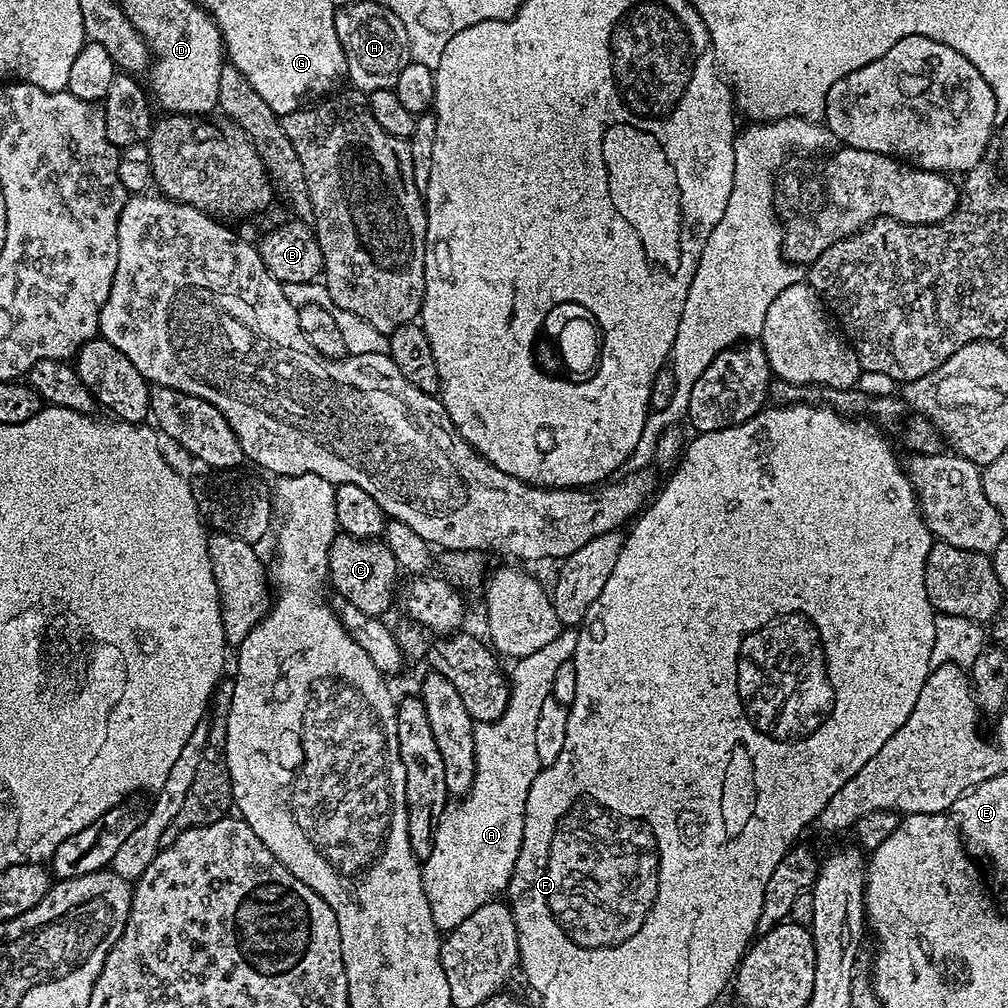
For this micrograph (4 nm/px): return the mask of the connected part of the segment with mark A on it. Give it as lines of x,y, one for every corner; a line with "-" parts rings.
556,638
534,654
517,659
514,664
516,669
510,672
511,688
505,712
491,724
475,725
473,734
476,773
472,788
459,801
460,809
457,812
449,811
443,821
437,824
432,852
422,862
422,882
426,902
430,902
430,918
434,918
434,926
441,934
453,932
455,928
462,926
462,922
466,922
466,918
470,918
474,910
499,897
507,889
522,846
526,794
530,794
530,786
542,767
538,762
534,738
534,730
538,730
538,713
542,711
542,702
553,695
552,687
555,686
560,671
571,661
577,646
578,638

